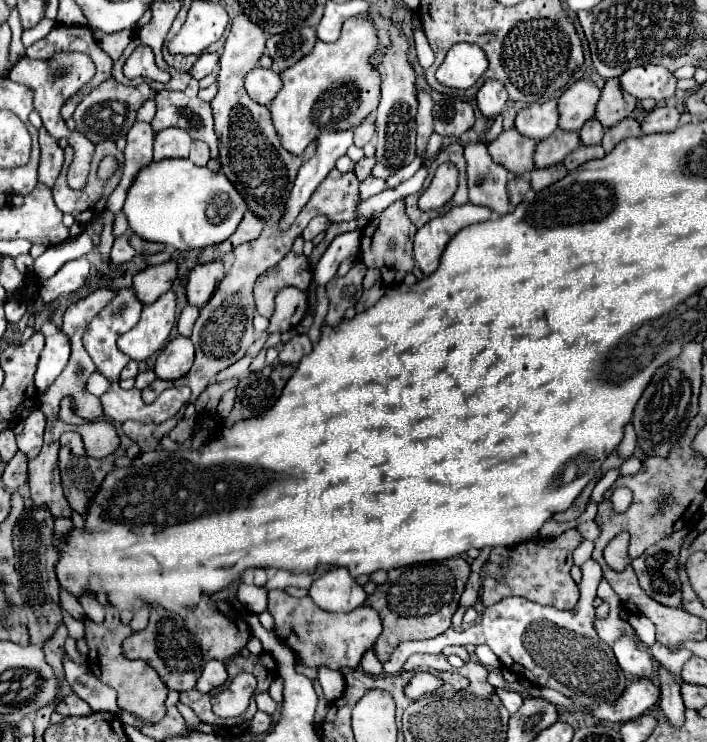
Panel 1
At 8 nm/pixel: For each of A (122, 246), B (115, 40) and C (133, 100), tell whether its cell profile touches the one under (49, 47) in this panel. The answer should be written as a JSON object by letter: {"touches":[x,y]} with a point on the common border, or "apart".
{"A":"apart","B":{"touches":[101,47]},"C":{"touches":[88,93]}}

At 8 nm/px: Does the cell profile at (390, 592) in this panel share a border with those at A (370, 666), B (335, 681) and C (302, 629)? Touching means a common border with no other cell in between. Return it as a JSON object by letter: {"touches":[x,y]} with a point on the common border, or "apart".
{"A":{"touches":[377,656]},"B":"apart","C":{"touches":[379,619]}}

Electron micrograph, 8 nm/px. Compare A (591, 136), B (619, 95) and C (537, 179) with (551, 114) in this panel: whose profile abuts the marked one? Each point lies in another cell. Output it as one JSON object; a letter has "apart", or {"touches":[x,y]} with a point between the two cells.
{"A":"apart","B":"apart","C":"apart"}

